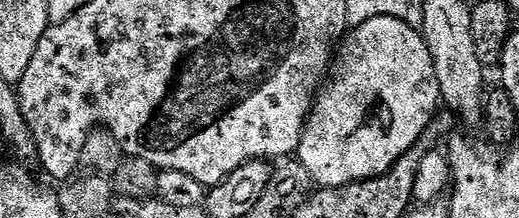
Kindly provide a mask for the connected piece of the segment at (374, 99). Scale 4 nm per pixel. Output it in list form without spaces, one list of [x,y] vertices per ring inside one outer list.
[[[375,17],[368,19],[366,23],[358,23],[341,40],[330,63],[327,78],[323,86],[318,90],[313,100],[313,110],[310,111],[308,119],[305,121],[303,137],[296,153],[296,158],[304,165],[309,174],[310,180],[318,188],[323,187],[342,187],[348,183],[358,183],[360,179],[374,179],[377,175],[382,175],[384,171],[389,171],[421,140],[421,134],[427,129],[427,125],[432,121],[434,115],[438,114],[439,104],[442,102],[441,90],[435,77],[435,65],[431,61],[431,53],[425,44],[425,37],[416,27],[399,21],[395,17]]]

